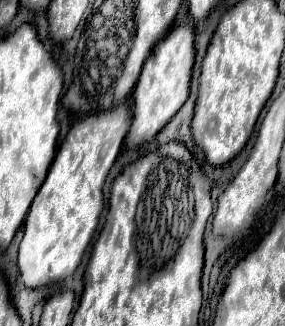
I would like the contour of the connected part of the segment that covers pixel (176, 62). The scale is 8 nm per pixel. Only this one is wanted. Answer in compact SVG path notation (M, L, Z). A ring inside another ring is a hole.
M175 25L167 33L167 37L153 47L151 57L147 57L147 63L143 65L141 77L133 91L133 123L125 139L127 147L137 147L141 143L151 141L181 109L181 105L189 97L193 61L195 61L195 45L193 45L193 29L189 25Z

